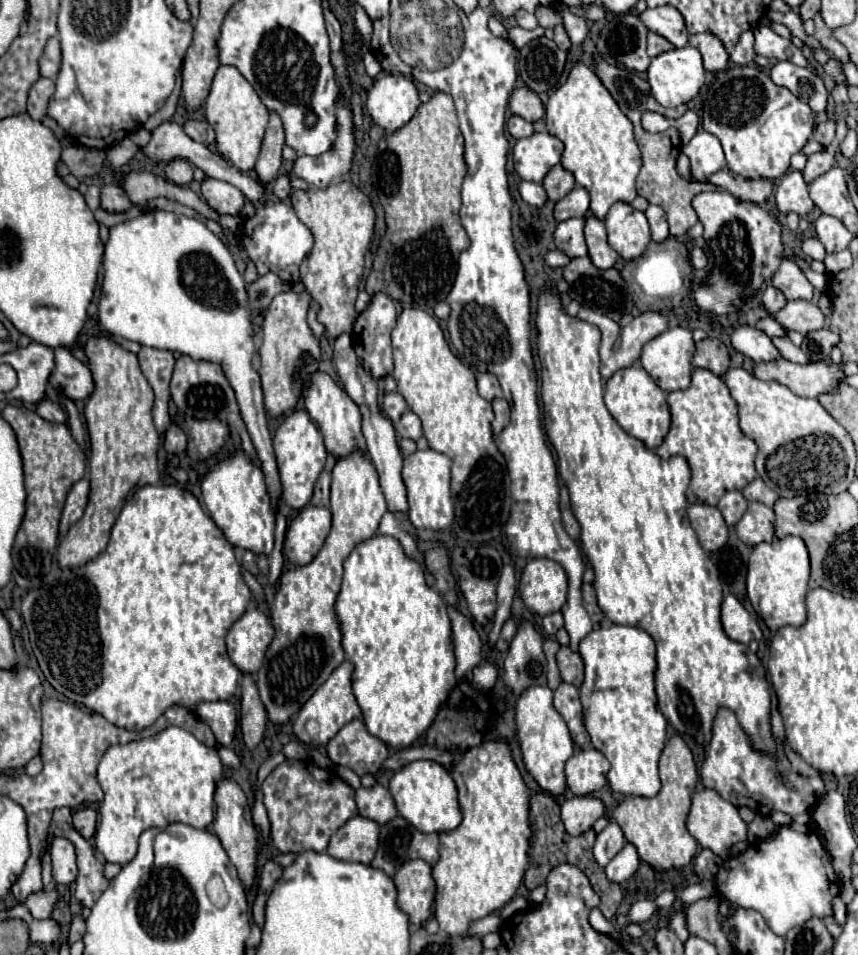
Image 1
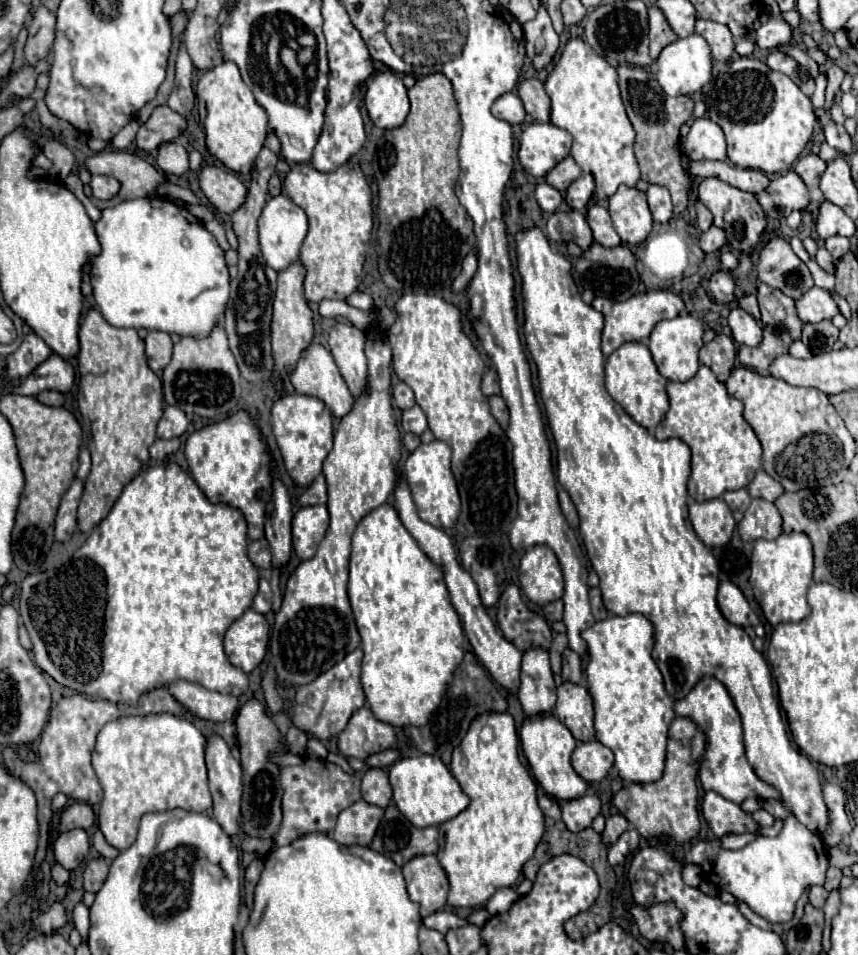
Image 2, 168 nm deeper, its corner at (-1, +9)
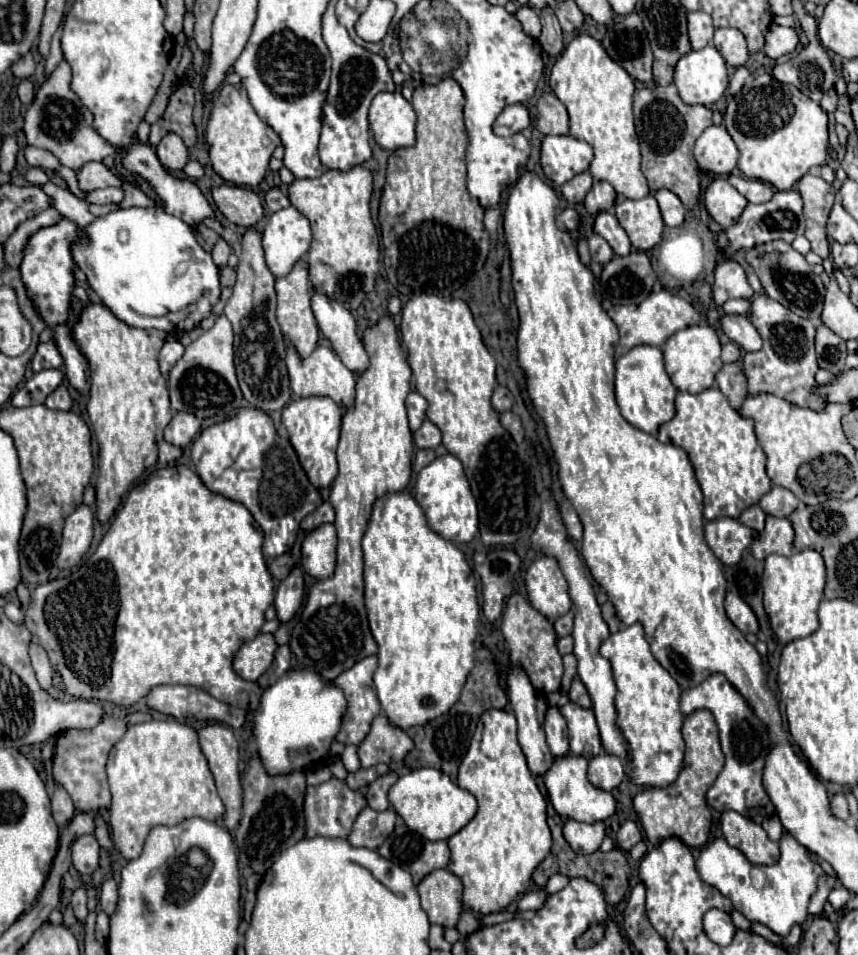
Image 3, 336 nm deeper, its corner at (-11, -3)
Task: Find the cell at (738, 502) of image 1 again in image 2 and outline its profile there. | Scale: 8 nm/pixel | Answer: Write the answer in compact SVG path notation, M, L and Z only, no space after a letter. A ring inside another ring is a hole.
M739 488L739 490L727 490L723 492L723 500L727 502L727 506L731 508L731 514L735 518L735 522L739 522L747 510L747 506L751 504L751 496L745 488Z

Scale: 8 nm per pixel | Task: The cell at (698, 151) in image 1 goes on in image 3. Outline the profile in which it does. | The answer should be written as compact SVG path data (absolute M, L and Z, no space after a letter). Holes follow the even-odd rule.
M709 126L695 142L695 160L705 172L729 174L737 166L737 146L725 126Z

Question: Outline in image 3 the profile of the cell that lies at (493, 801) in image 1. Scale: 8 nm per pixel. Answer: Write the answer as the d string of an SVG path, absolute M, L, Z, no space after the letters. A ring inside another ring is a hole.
M489 708L481 714L475 734L471 738L471 746L469 746L465 758L461 760L457 784L459 784L459 788L463 788L475 796L479 810L465 828L461 828L457 834L453 834L449 838L451 860L449 860L447 868L461 878L463 904L469 910L473 910L477 914L499 912L525 892L533 870L551 850L551 832L547 826L547 812L545 812L547 804L545 804L543 794L537 788L533 774L527 768L525 754L517 742L517 722L515 722L515 714L511 710Z

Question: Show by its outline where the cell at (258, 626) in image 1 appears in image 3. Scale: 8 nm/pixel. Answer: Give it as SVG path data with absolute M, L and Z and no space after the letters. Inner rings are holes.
M257 634L255 640L245 642L233 656L233 670L243 680L257 680L273 662L277 642L273 634Z

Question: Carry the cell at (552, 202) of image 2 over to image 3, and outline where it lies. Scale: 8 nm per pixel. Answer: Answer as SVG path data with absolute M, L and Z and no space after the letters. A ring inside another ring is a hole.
M565 208L565 210L561 210L559 220L565 224L565 228L567 228L569 232L577 230L577 226L579 226L579 214L577 214L573 208Z

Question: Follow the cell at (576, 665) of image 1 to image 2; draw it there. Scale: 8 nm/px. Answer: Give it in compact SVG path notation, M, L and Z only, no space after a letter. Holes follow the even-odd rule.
M569 648L563 652L563 680L569 680L573 684L583 682L583 660Z

